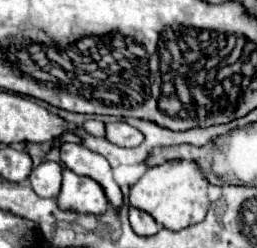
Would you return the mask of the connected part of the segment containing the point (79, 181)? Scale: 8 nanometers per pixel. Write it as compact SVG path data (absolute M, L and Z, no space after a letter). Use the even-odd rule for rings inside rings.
M71 169L63 171L57 203L61 209L77 209L77 213L105 213L111 207L103 187L95 179L77 175Z

